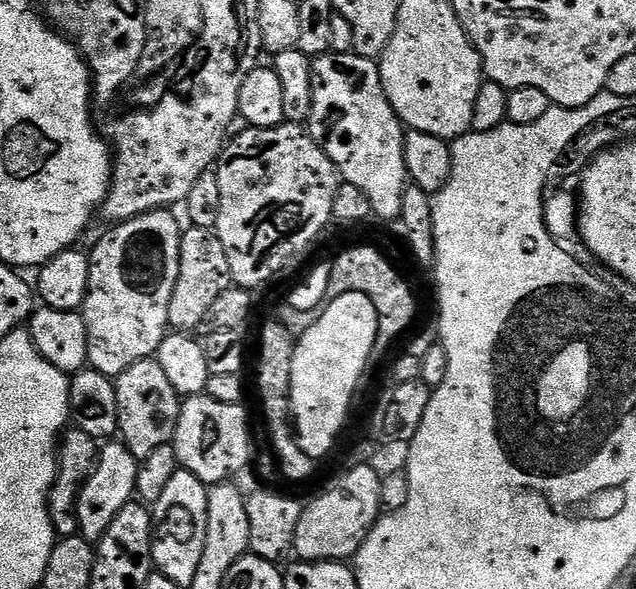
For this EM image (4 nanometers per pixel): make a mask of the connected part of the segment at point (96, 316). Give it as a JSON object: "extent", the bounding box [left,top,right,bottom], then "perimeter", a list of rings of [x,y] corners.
{"extent":[82,209,182,377],"perimeter":[[[168,209],[148,211],[137,219],[117,223],[90,251],[90,285],[82,308],[88,334],[88,367],[109,377],[121,375],[130,365],[152,359],[169,334],[168,310],[174,281],[178,281],[182,226]]]}

